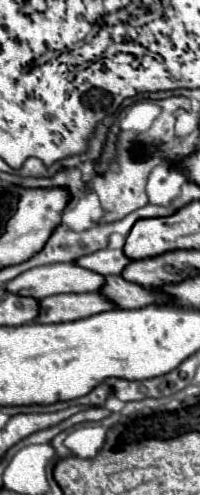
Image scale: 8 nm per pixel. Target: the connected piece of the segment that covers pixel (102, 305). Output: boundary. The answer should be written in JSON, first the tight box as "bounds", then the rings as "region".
{"bounds":[34,294,116,322],"region":[[[56,294],[40,300],[40,312],[34,322],[70,322],[116,308],[102,294]]]}

